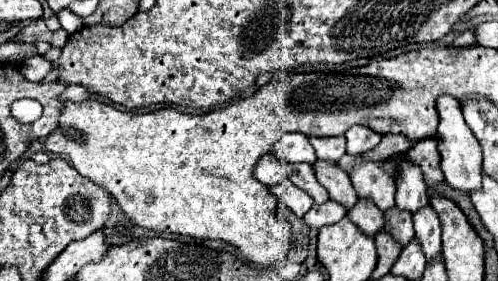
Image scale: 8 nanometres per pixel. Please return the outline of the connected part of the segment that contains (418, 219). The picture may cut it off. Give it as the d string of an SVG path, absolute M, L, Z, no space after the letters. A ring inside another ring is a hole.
M431 205L419 209L413 213L415 223L415 235L419 237L419 243L427 255L427 261L433 261L435 255L441 251L441 221L439 215Z

